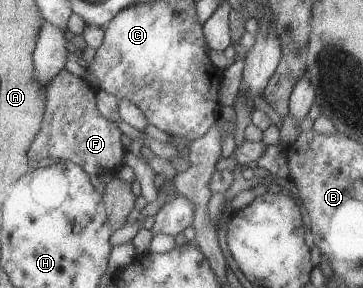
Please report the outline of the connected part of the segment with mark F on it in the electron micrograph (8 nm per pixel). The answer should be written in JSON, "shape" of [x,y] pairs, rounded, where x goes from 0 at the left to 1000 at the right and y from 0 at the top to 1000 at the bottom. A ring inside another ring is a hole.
{"shape":[[[168,240],[129,281],[124,316],[118,420],[91,497],[74,517],[77,552],[91,569],[129,545],[190,556],[226,580],[248,615],[278,597],[320,601],[342,573],[336,545],[347,521],[328,490],[331,451],[322,431],[278,403],[262,372],[259,302],[229,267]]]}

